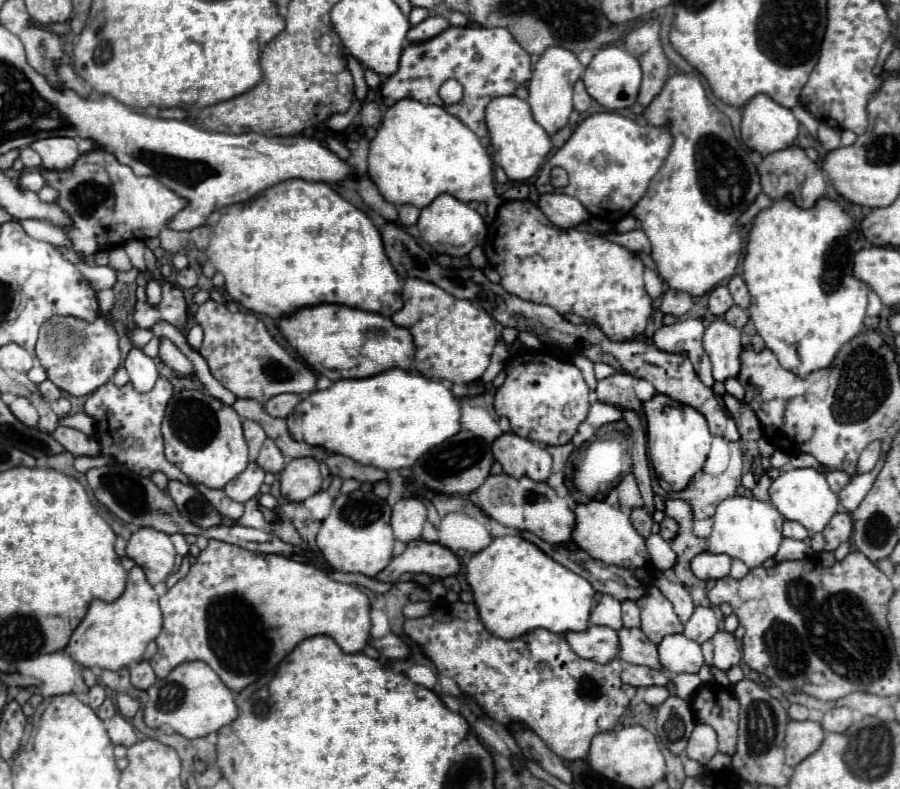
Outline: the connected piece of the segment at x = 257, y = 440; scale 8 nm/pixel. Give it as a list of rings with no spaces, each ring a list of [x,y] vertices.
[[[244,420],[244,436],[246,436],[246,442],[248,442],[248,448],[250,448],[250,460],[254,462],[258,458],[258,452],[266,440],[266,434],[262,430],[262,426],[258,422],[252,422],[252,420]]]

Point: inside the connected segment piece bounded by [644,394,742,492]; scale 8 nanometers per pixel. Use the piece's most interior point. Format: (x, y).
(680, 445)

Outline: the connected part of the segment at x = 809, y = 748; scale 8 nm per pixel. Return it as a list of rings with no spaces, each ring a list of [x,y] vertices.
[[[790,720],[786,728],[786,764],[794,768],[804,758],[808,758],[808,754],[816,752],[822,740],[824,740],[824,730],[818,722]]]

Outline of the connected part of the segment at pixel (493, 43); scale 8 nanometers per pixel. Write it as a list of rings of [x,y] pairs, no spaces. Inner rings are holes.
[[[450,26],[430,40],[404,46],[398,72],[380,84],[382,100],[386,106],[392,106],[402,98],[442,106],[438,88],[448,78],[456,78],[464,86],[464,98],[458,104],[448,106],[448,112],[456,114],[476,136],[484,138],[488,134],[484,120],[488,102],[498,96],[514,94],[518,86],[526,84],[532,78],[532,62],[530,54],[504,28]]]

